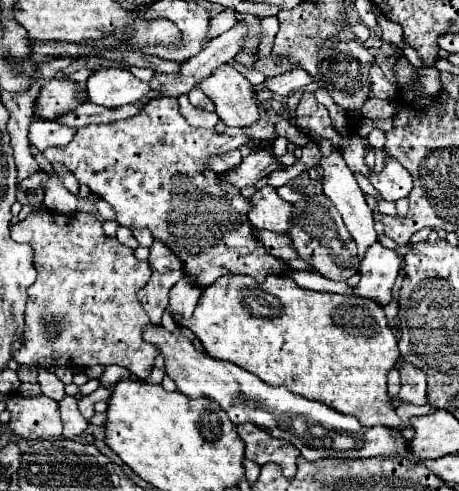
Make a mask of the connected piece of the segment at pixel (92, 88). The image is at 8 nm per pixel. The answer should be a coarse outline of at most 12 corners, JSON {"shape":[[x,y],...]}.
{"shape":[[102,67],[86,81],[88,101],[122,107],[150,85],[128,69]]}

